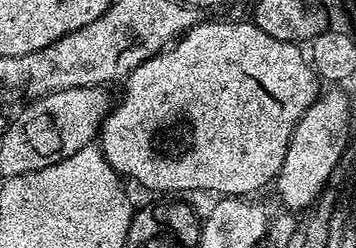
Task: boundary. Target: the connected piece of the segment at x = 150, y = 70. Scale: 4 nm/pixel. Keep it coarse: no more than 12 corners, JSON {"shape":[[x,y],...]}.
{"shape":[[201,21],[100,126],[148,190],[271,183],[322,82],[255,21]]}

